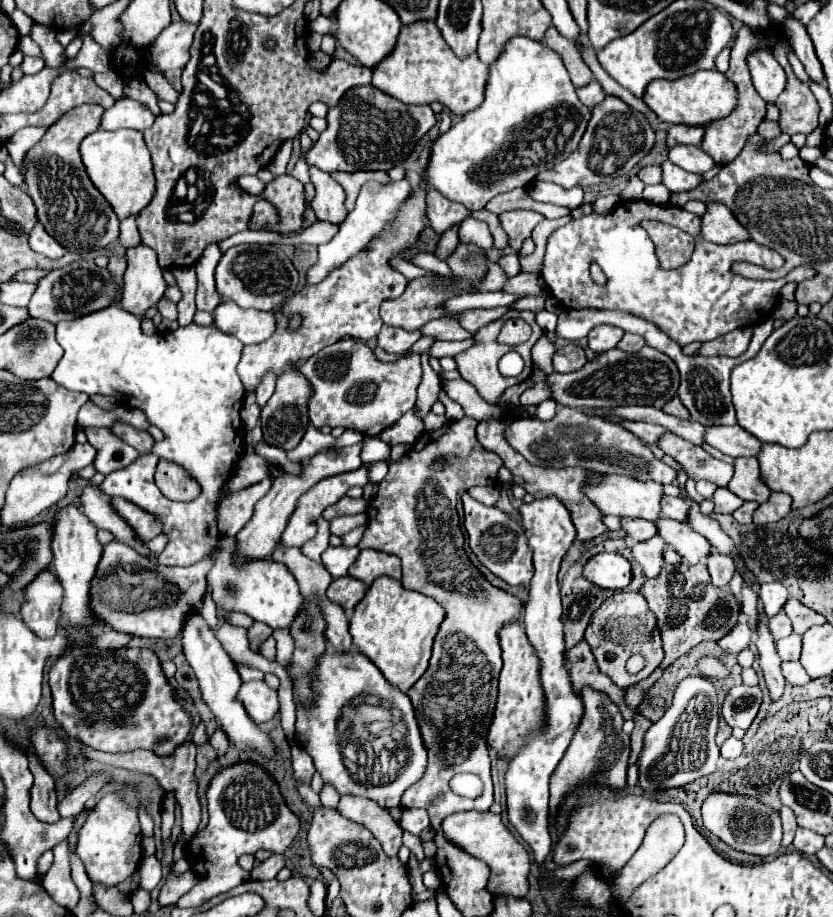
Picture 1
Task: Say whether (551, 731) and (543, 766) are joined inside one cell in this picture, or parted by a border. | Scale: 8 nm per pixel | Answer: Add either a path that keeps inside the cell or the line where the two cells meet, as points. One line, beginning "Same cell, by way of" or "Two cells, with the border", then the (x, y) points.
Same cell, by way of (544, 749)

